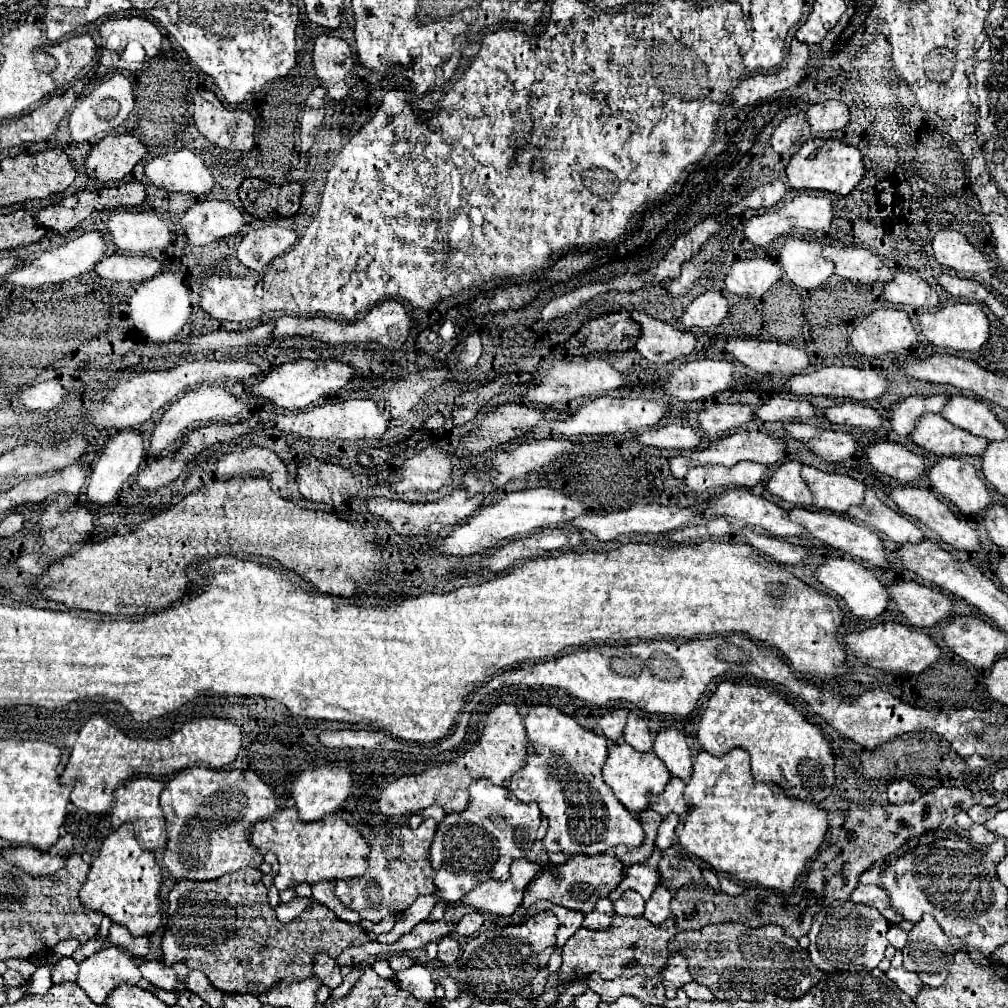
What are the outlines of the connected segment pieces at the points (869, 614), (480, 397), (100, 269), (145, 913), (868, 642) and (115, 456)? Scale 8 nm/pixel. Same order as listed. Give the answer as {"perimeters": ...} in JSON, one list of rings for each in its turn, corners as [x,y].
{"perimeters":[[[[836,558],[836,560],[826,560],[824,564],[818,566],[816,570],[816,578],[828,588],[832,590],[836,596],[840,596],[848,608],[858,616],[858,618],[866,618],[866,620],[872,620],[876,616],[880,616],[886,606],[888,606],[888,592],[886,592],[886,586],[876,578],[876,574],[864,566],[860,566],[856,560],[842,560],[842,558]]],[[[500,376],[500,380],[492,380],[488,386],[482,386],[476,390],[476,394],[462,392],[456,400],[456,426],[462,426],[464,422],[472,422],[478,416],[478,410],[484,410],[490,400],[496,400],[504,392],[510,392],[512,388],[520,384],[530,384],[534,376]]],[[[122,254],[106,256],[96,266],[96,274],[108,280],[116,280],[116,282],[146,282],[152,276],[158,276],[162,270],[146,268],[144,258],[150,258],[150,256],[122,256]]],[[[122,824],[104,840],[98,858],[90,864],[88,880],[80,890],[80,900],[90,910],[98,910],[112,922],[126,926],[132,936],[146,936],[160,924],[160,888],[162,872],[156,864],[156,856],[150,850],[140,850],[130,824]]],[[[884,622],[874,628],[868,628],[864,632],[848,634],[846,644],[850,646],[852,654],[860,662],[866,662],[874,668],[882,668],[882,670],[894,672],[894,674],[920,674],[920,672],[928,670],[942,654],[940,646],[926,632],[910,630],[908,626],[904,626],[900,622]]],[[[136,428],[122,430],[114,438],[110,438],[102,456],[98,458],[98,462],[94,464],[94,468],[90,472],[90,484],[88,484],[88,490],[86,490],[88,500],[94,502],[94,504],[100,504],[100,506],[112,504],[116,500],[116,494],[122,488],[122,484],[130,476],[136,476],[142,458],[144,458],[144,438],[142,438],[140,430],[136,430]]]]}

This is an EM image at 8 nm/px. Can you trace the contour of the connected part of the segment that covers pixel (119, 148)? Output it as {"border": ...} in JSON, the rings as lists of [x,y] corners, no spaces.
{"border":[[[134,134],[102,138],[86,158],[86,172],[96,180],[122,180],[148,154],[148,148]]]}

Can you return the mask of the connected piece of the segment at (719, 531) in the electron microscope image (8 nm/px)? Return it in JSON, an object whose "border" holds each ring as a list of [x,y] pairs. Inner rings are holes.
{"border":[[[718,518],[718,520],[712,520],[712,522],[706,522],[706,536],[716,536],[716,538],[722,538],[724,534],[730,534],[730,522],[724,520],[724,518]]]}

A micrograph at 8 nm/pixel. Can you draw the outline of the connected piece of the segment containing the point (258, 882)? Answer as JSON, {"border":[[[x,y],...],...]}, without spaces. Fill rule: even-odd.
{"border":[[[244,868],[242,872],[232,872],[222,876],[220,880],[210,880],[204,884],[180,880],[170,892],[168,902],[168,924],[162,938],[162,962],[168,966],[176,962],[186,962],[190,970],[202,970],[218,990],[228,994],[250,992],[260,996],[284,978],[312,978],[316,954],[322,952],[338,960],[342,950],[370,940],[360,926],[342,922],[332,910],[318,902],[306,908],[292,922],[282,924],[276,918],[276,910],[268,904],[266,886],[262,882],[262,872],[258,868]]]}

